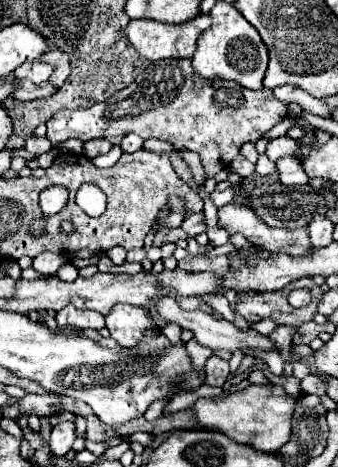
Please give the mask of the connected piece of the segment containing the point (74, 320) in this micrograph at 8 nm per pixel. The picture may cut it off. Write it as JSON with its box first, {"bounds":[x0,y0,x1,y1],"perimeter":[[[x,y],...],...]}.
{"bounds":[55,308,105,330],"perimeter":[[[65,308],[55,316],[55,320],[57,320],[59,328],[75,328],[75,330],[85,330],[85,328],[101,330],[101,328],[105,328],[105,318],[93,310]]]}

